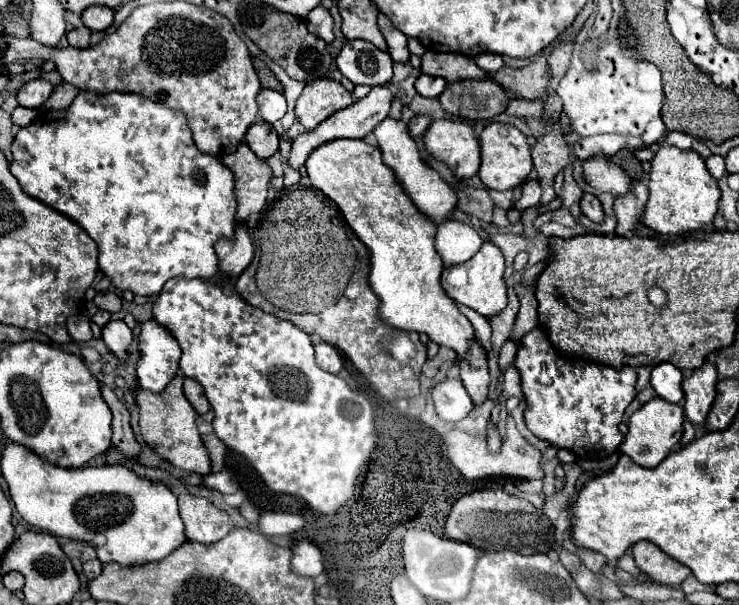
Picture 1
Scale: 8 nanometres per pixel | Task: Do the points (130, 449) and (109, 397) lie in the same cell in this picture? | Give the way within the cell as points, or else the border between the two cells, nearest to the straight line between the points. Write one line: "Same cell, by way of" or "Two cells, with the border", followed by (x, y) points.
Same cell, by way of (124, 413)

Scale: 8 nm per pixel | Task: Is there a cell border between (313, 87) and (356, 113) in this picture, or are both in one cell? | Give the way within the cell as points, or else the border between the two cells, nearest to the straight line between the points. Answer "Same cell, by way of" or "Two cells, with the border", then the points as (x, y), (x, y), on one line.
Two cells, with the border (307, 131), (317, 128), (319, 124), (322, 124), (335, 112), (348, 108), (351, 104), (354, 104), (355, 100)

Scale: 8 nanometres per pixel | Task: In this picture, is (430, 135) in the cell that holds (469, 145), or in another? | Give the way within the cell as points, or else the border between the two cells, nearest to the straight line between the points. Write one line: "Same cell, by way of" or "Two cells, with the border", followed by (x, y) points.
Same cell, by way of (449, 144)

